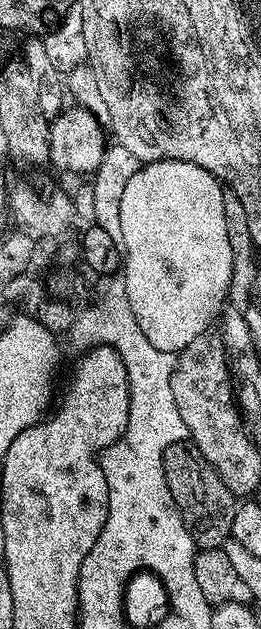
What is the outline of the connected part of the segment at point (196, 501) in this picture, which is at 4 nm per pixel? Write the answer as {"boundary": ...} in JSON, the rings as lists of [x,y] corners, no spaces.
{"boundary":[[[193,443],[170,445],[163,456],[165,483],[173,495],[173,503],[199,549],[218,549],[226,546],[233,527],[237,498],[221,483],[217,471],[197,451]]]}

